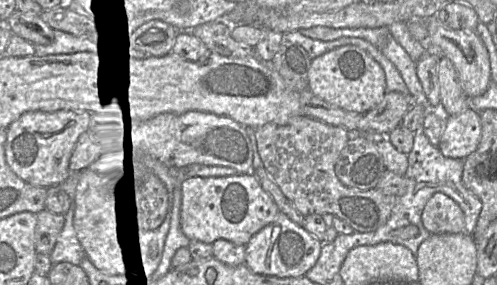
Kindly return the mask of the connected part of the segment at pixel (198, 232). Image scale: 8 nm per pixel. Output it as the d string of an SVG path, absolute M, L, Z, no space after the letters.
M253 172L224 177L188 177L183 180L181 189L180 226L190 241L212 244L217 239L225 239L246 246L252 236L273 222L279 213L278 206Z

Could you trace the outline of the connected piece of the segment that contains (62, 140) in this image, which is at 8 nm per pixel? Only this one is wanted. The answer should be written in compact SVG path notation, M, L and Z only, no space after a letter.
M26 112L7 128L6 162L19 178L33 186L58 186L71 173L69 161L79 137L91 128L92 117L85 112Z

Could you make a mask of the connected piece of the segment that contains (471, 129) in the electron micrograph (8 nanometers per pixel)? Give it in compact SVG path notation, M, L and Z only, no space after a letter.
M472 108L454 116L444 116L438 149L443 156L465 160L476 151L481 141L480 113Z

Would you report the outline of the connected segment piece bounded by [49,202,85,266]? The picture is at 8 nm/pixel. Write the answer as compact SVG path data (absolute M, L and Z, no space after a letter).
M72 202L69 210L64 214L65 223L56 244L50 254L53 264L67 262L79 266L85 258L85 252L80 245L73 227L75 206Z

